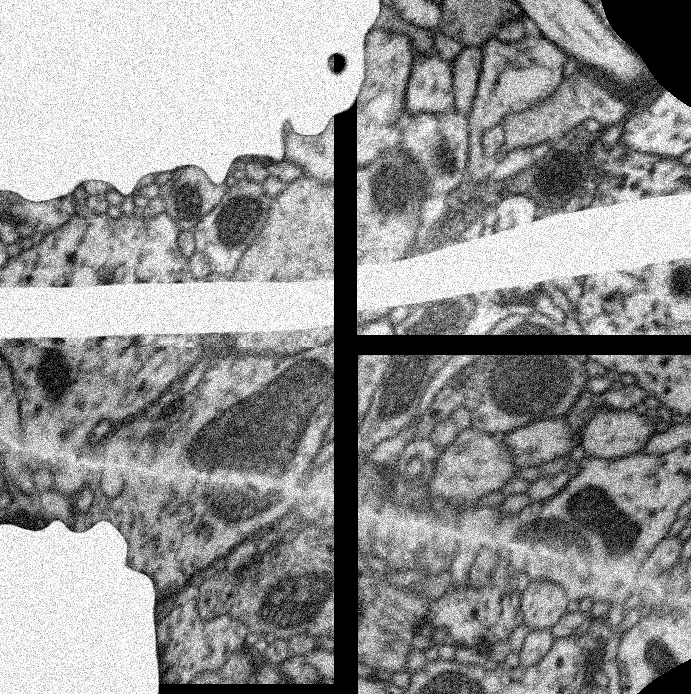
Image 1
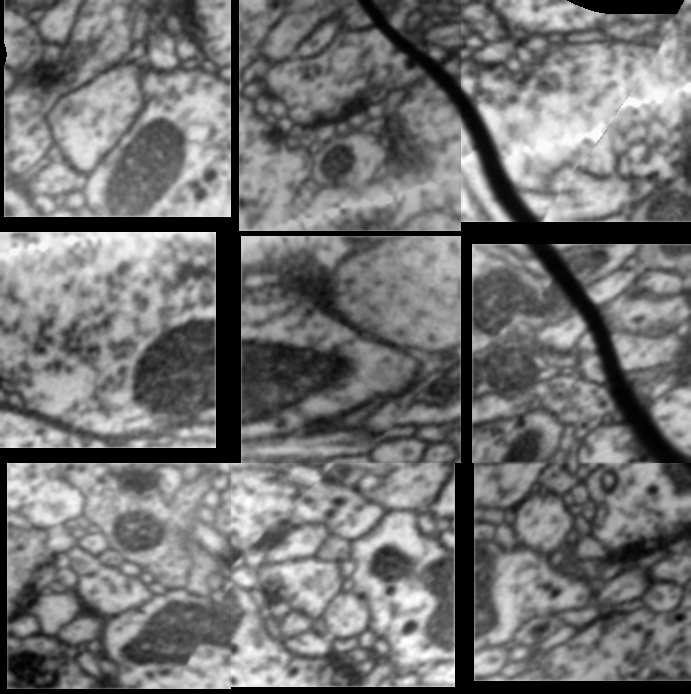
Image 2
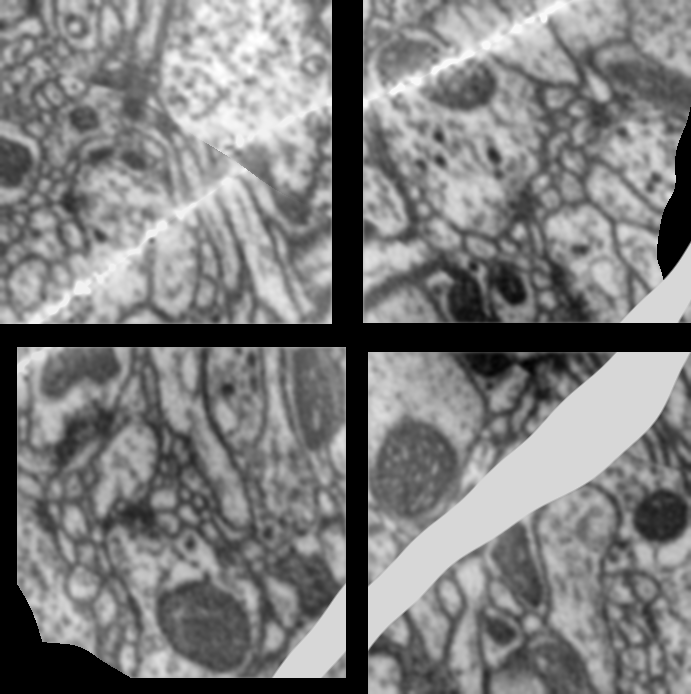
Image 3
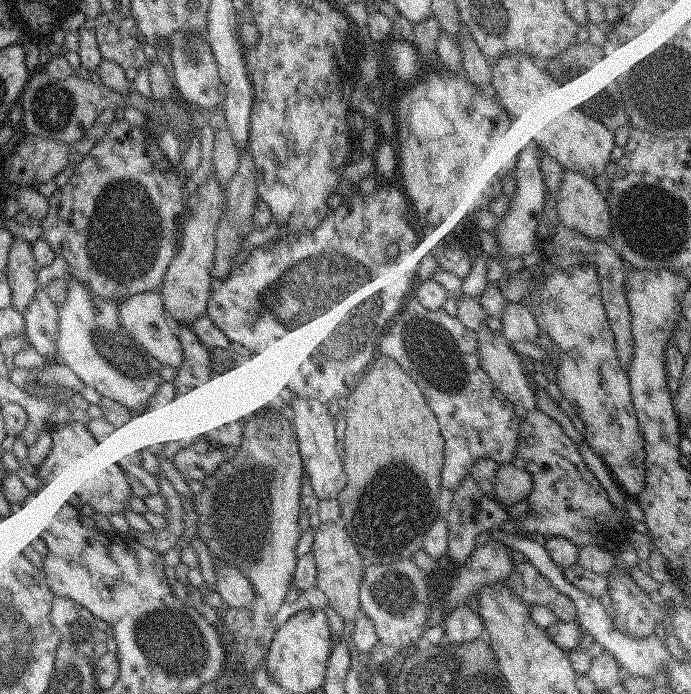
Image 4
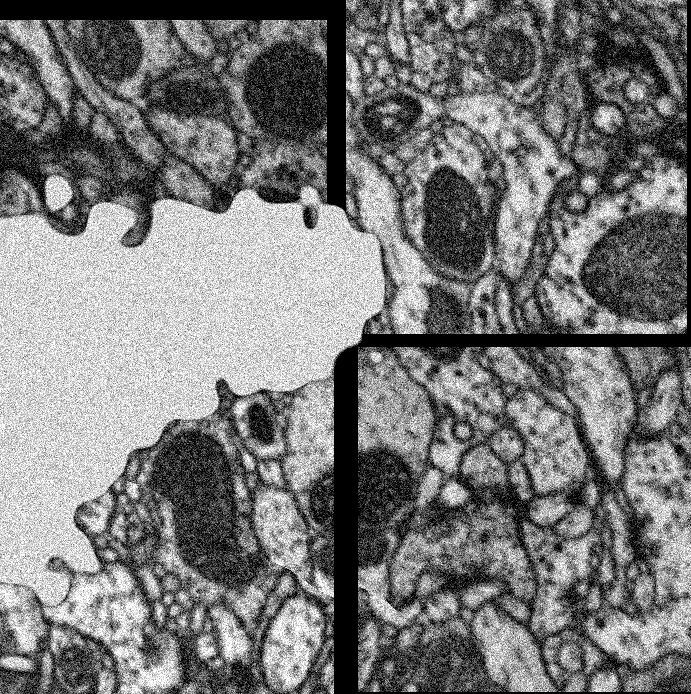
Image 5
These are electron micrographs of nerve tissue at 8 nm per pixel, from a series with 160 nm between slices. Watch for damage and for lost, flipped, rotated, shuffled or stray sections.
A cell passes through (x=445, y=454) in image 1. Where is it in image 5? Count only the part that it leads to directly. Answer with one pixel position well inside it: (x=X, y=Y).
(x=533, y=165)

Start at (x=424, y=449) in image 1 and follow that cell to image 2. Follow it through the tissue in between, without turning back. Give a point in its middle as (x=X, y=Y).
(x=404, y=451)

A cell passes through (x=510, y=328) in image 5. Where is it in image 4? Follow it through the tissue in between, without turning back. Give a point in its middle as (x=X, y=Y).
(x=195, y=378)

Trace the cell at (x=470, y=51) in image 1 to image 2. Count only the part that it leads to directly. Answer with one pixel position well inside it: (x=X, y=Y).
(x=604, y=290)

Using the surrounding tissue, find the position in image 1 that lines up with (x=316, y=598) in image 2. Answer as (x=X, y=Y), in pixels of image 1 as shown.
(x=512, y=627)

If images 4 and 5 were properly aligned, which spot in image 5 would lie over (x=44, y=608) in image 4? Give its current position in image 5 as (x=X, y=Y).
(x=42, y=633)

